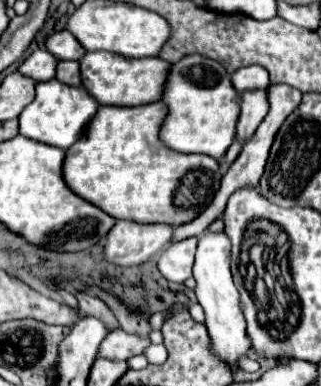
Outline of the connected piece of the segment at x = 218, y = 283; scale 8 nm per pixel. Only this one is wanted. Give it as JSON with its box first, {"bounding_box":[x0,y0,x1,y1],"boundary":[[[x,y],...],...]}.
{"bounding_box":[194,233,250,367],"boundary":[[[202,233],[198,237],[198,251],[194,263],[196,297],[206,313],[206,327],[212,339],[212,349],[222,361],[236,367],[238,359],[250,351],[250,339],[246,337],[246,321],[240,311],[238,289],[232,283],[230,273],[230,239],[226,233]]]}

